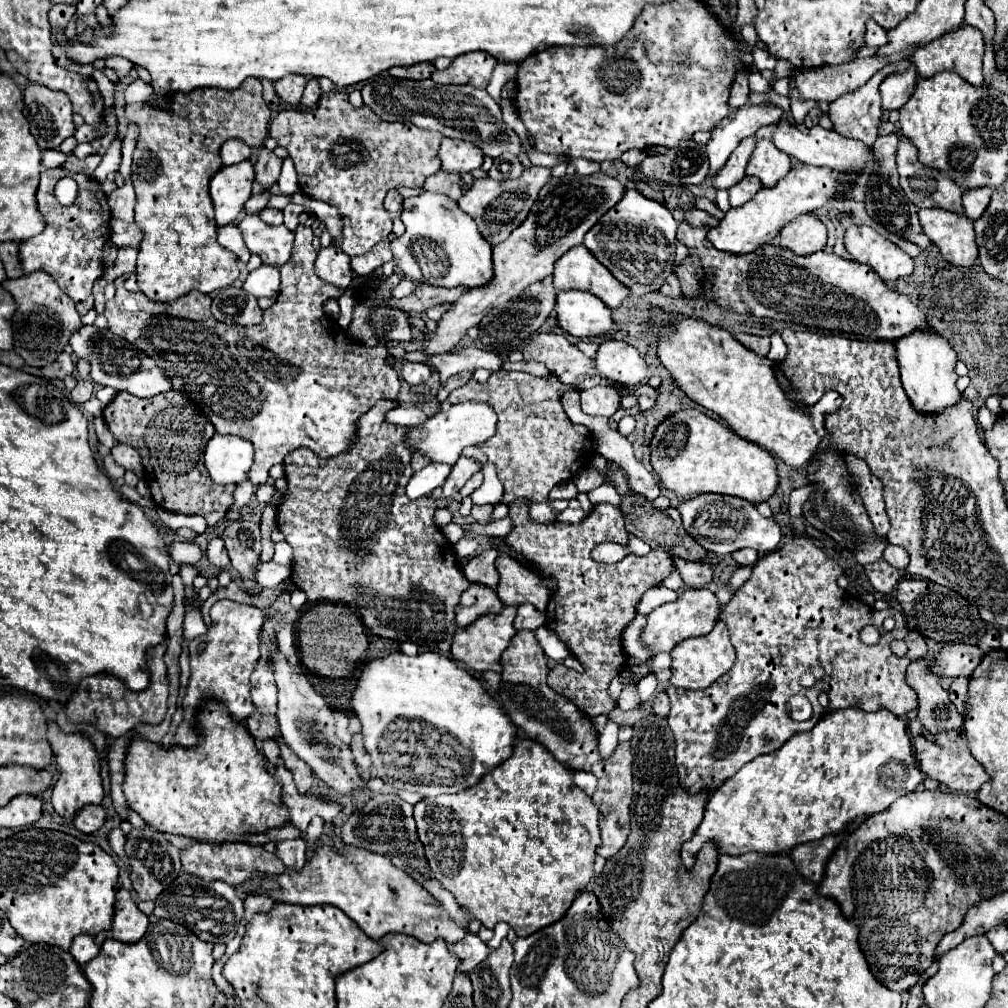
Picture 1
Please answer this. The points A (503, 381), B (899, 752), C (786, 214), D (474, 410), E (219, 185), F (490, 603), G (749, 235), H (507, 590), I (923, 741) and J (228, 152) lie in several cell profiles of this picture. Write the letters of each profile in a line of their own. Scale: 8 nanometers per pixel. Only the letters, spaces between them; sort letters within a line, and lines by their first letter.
A
B
C G
D
E
F
H
I
J

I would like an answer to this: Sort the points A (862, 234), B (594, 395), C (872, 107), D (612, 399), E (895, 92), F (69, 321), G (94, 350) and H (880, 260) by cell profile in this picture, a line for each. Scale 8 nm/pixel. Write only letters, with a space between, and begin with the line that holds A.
A H
B D
C
E
F
G

